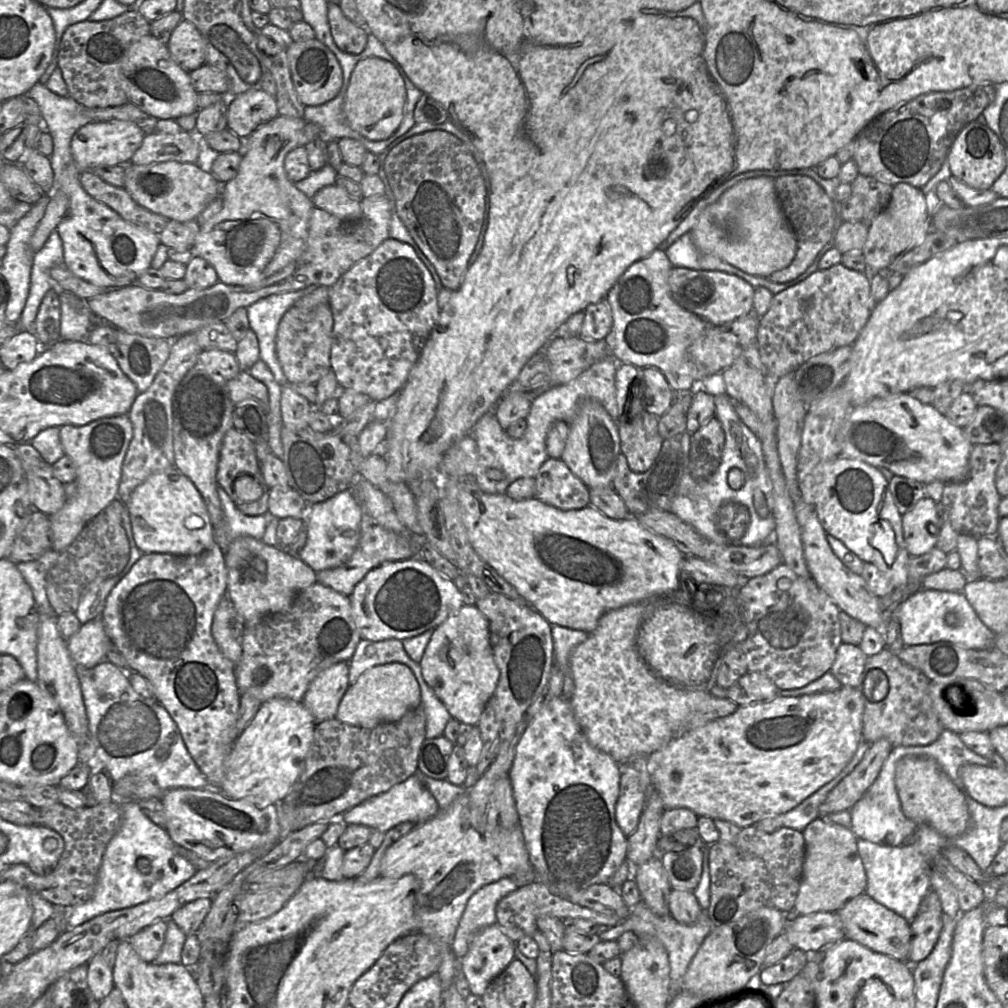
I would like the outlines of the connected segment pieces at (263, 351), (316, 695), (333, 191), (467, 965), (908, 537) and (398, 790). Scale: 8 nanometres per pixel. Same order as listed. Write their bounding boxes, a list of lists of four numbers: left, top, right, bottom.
[[246,285,317,385],[302,662,349,724],[311,184,362,222],[459,924,516,997],[902,497,941,557],[341,773,439,833]]

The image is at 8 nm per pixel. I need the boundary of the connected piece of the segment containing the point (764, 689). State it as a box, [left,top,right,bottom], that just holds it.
[727,672,778,706]

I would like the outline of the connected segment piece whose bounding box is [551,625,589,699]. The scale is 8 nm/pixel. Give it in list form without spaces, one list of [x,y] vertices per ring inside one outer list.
[[[552,625],[551,635],[553,640],[553,667],[564,675],[562,696],[568,699],[574,690],[569,657],[571,651],[584,642],[589,634],[582,630]]]

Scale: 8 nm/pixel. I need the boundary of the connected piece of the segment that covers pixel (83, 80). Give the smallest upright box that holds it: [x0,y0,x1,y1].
[58,8,150,108]

